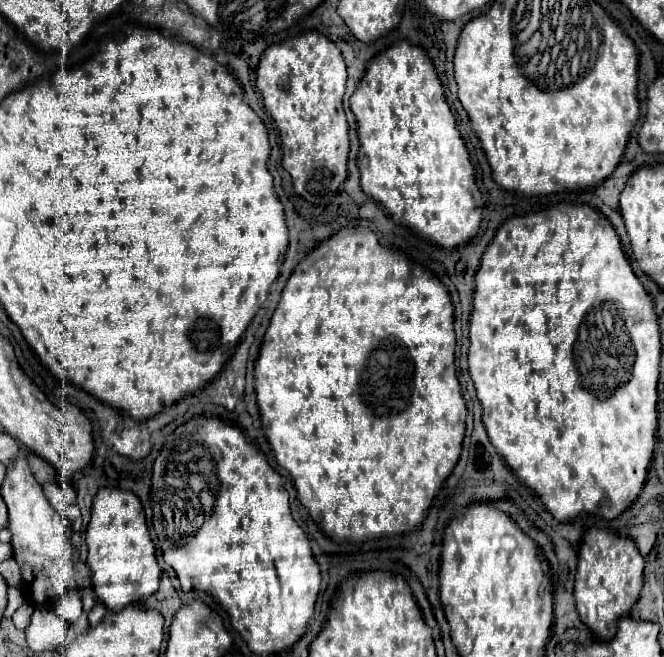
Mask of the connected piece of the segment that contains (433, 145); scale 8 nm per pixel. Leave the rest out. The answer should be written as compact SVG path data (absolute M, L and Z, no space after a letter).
M409 42L393 44L389 50L383 50L367 66L349 104L357 118L357 134L361 142L357 166L365 194L381 202L395 222L409 226L419 236L443 248L455 248L469 242L481 224L481 192L475 184L475 170L457 130L455 116L445 102L443 84L425 50Z

